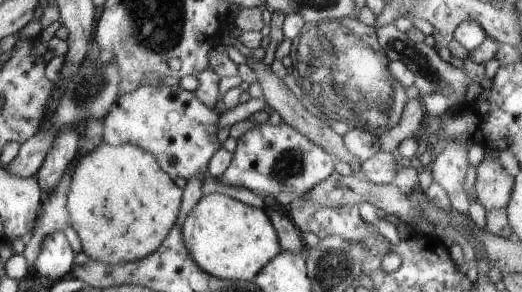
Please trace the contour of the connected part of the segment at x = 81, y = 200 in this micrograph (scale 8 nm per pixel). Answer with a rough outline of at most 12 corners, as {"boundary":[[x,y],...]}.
{"boundary":[[103,142],[66,204],[82,252],[162,246],[182,190],[147,149]]}

